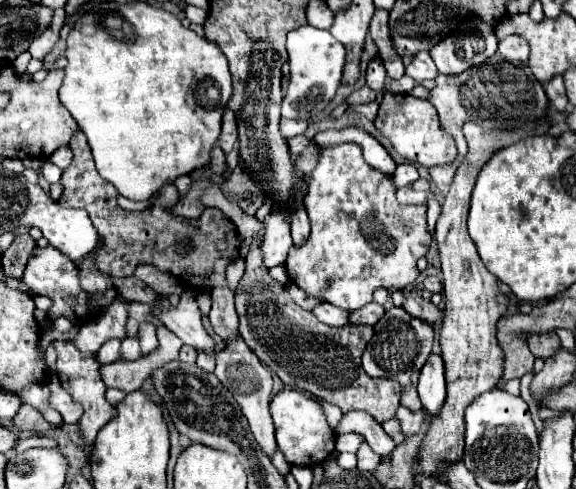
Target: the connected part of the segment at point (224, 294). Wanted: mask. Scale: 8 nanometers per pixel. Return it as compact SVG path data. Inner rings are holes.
M214 288L212 290L212 310L210 322L214 332L222 338L224 344L238 340L238 314L234 310L234 294L230 288Z

